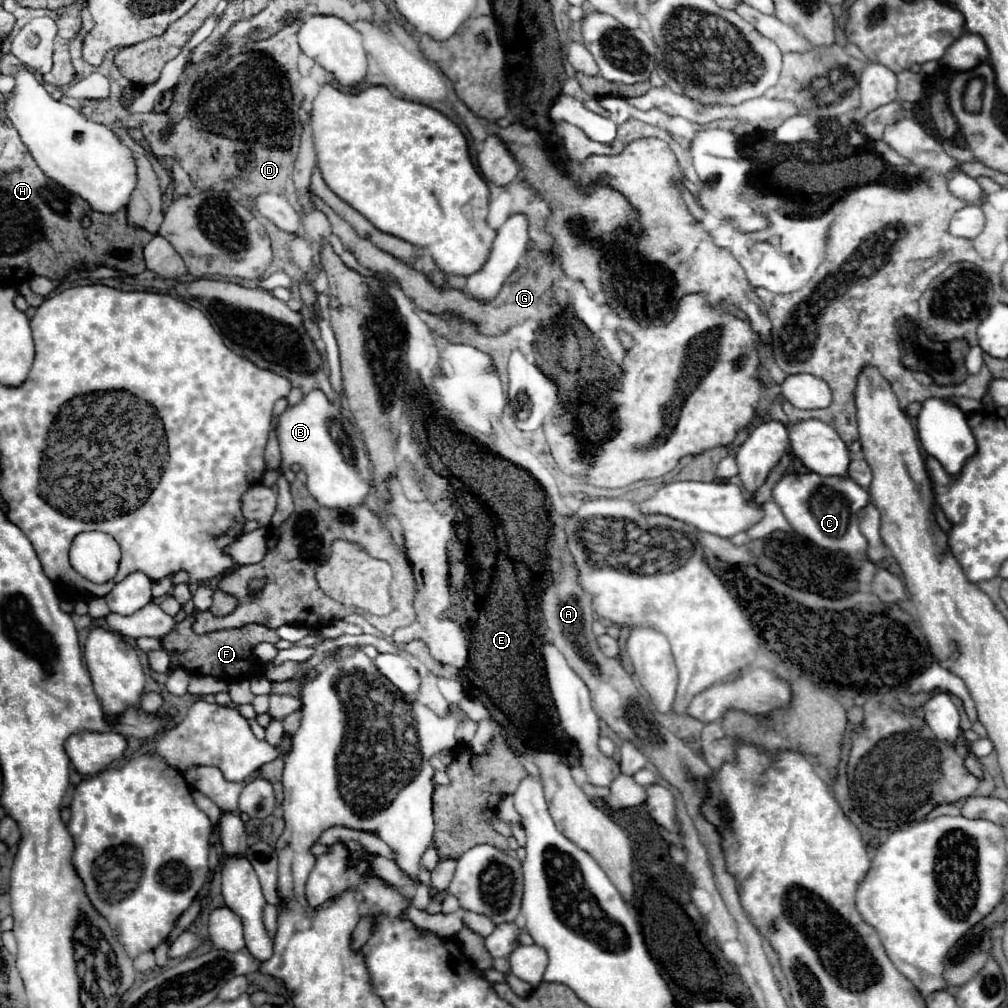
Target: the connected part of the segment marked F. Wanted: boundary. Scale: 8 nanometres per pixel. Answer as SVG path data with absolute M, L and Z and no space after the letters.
M191 617L177 623L177 627L161 639L161 643L169 651L175 667L179 665L191 673L197 671L199 675L215 675L215 677L241 677L245 673L249 675L253 671L253 661L247 661L247 659L251 659L251 647L261 641L275 643L275 641L279 641L279 637L275 635L275 631L267 629L265 625L245 625L239 629L197 635L191 629Z

